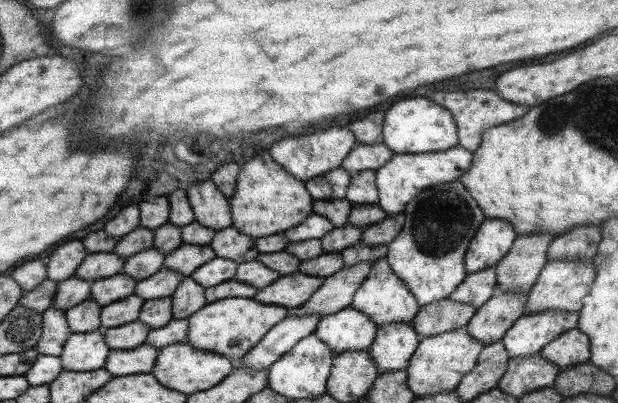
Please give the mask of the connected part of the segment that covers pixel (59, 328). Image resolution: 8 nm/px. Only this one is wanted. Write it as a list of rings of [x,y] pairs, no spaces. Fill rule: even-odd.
[[[54,305],[45,309],[41,313],[41,336],[33,346],[35,352],[42,356],[59,357],[71,333],[67,328],[65,311],[56,309]]]

